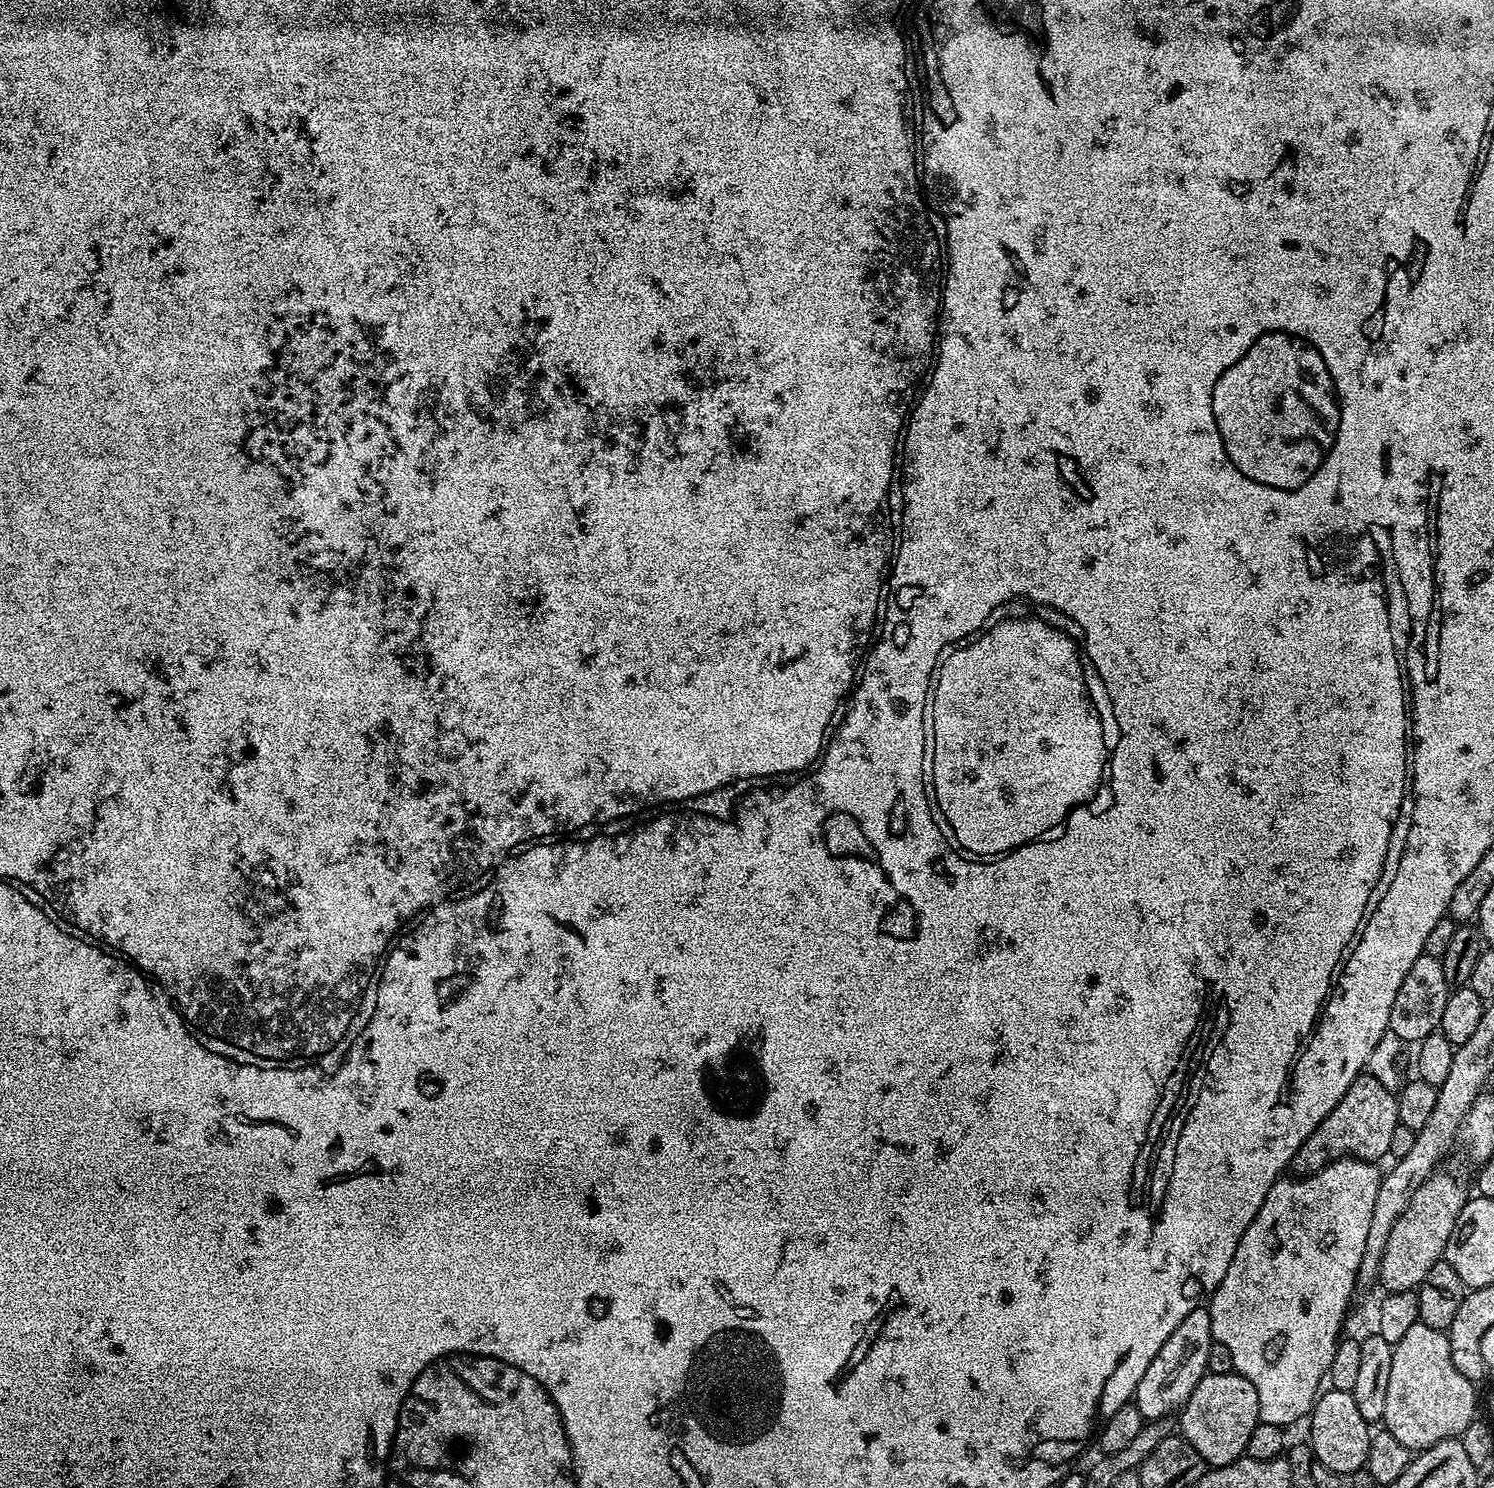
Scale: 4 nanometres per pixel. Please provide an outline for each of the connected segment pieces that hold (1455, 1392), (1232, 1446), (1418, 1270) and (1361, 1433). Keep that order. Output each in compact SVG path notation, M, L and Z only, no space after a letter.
M1415 1324L1392 1349L1394 1362L1390 1362L1390 1383L1386 1389L1386 1410L1383 1427L1402 1446L1419 1454L1425 1448L1443 1440L1459 1438L1477 1419L1477 1385L1466 1378L1466 1374L1454 1366L1450 1358L1450 1342L1447 1331Z
M1235 1370L1230 1374L1209 1372L1198 1386L1194 1386L1194 1394L1190 1394L1178 1413L1179 1435L1190 1442L1190 1446L1202 1454L1205 1465L1212 1468L1221 1468L1241 1459L1259 1423L1258 1390L1254 1390L1251 1382Z
M1437 1170L1418 1186L1418 1190L1414 1190L1410 1206L1402 1210L1402 1216L1390 1230L1390 1238L1386 1238L1386 1250L1380 1259L1379 1283L1384 1284L1385 1293L1410 1292L1419 1288L1422 1278L1430 1274L1430 1266L1444 1259L1446 1242L1450 1242L1450 1234L1454 1234L1454 1222L1458 1222L1458 1214L1462 1214L1462 1206L1466 1206L1469 1198L1469 1177L1467 1180L1460 1172Z
M1338 1389L1321 1391L1312 1405L1307 1424L1307 1439L1311 1443L1315 1463L1331 1472L1358 1472L1367 1465L1374 1432L1368 1429L1371 1428L1370 1421L1362 1418L1351 1392Z

